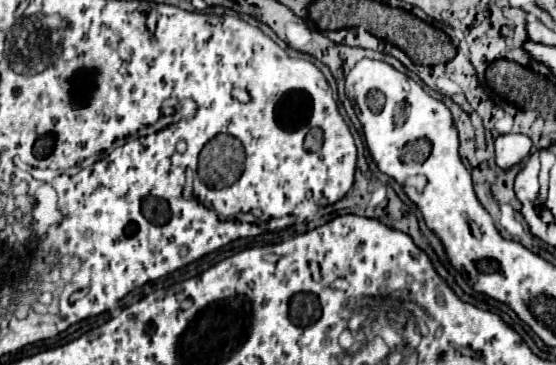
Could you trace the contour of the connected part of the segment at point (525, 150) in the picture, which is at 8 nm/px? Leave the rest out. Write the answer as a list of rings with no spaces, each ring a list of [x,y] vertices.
[[[504,134],[496,138],[496,164],[510,170],[530,156],[532,140],[526,134]]]

